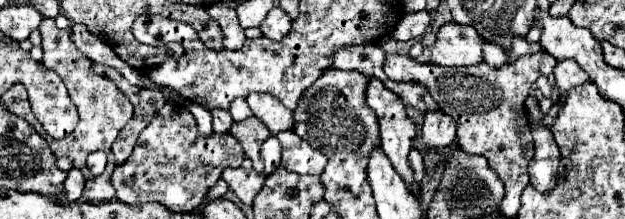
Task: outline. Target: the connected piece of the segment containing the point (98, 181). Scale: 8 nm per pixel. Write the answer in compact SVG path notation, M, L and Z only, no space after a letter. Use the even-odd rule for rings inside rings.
M42 18L42 26L38 26L38 30L42 32L42 48L44 48L44 58L42 64L50 70L54 70L64 82L66 88L70 92L72 102L78 108L80 120L78 126L74 128L74 132L62 140L54 140L52 136L46 136L48 146L52 148L52 152L60 158L60 156L72 156L74 158L74 166L78 170L82 170L82 174L86 176L86 188L82 194L82 200L86 202L110 202L116 196L116 190L112 186L112 170L114 170L114 156L110 152L112 142L116 140L118 132L126 126L126 122L132 118L134 110L130 100L116 88L114 82L110 82L106 76L96 74L92 70L92 62L88 60L86 54L82 54L76 44L72 42L72 32L70 30L60 30L54 24L54 18ZM96 150L104 150L108 154L108 166L104 170L104 174L100 176L92 176L90 170L86 168L86 156L90 152Z

